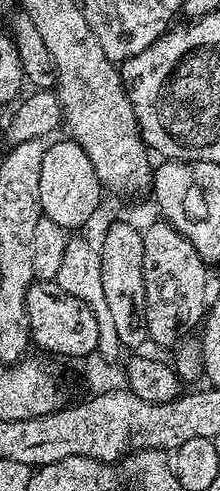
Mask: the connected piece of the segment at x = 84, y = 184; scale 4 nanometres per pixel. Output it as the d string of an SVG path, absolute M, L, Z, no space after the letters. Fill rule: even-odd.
M73 139L58 141L55 145L45 146L44 163L40 163L40 203L42 216L60 223L68 231L74 231L90 221L90 216L98 209L104 190L98 182L92 159Z

